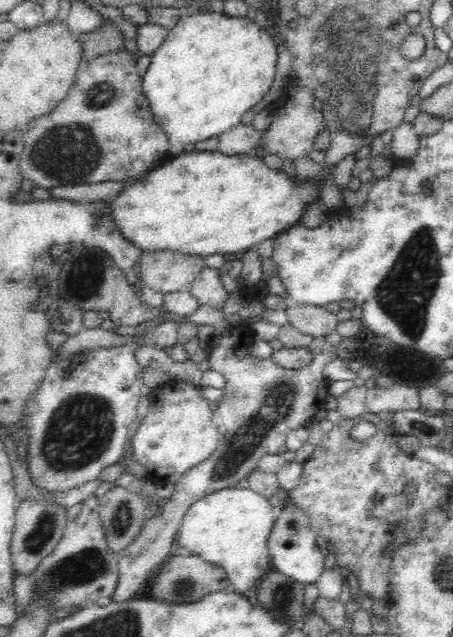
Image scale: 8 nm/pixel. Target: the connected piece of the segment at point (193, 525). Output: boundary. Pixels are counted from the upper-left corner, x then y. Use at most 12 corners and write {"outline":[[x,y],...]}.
{"outline":[[225,488],[194,501],[177,543],[246,593],[272,569],[268,498]]}

